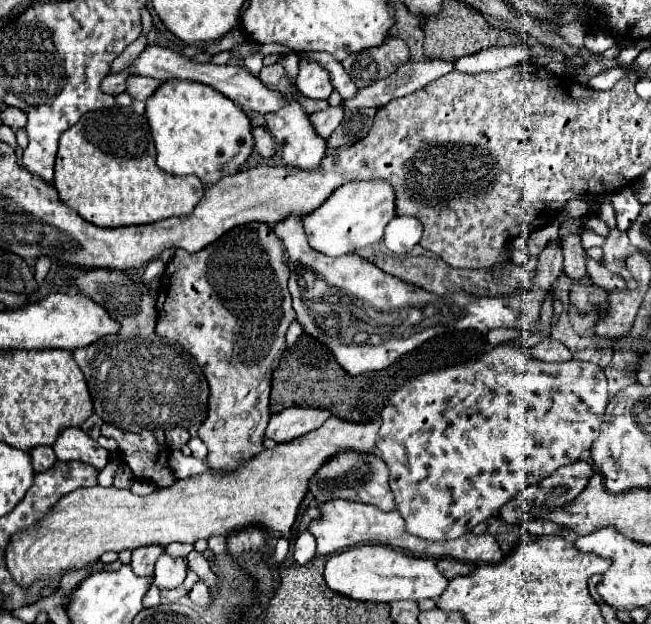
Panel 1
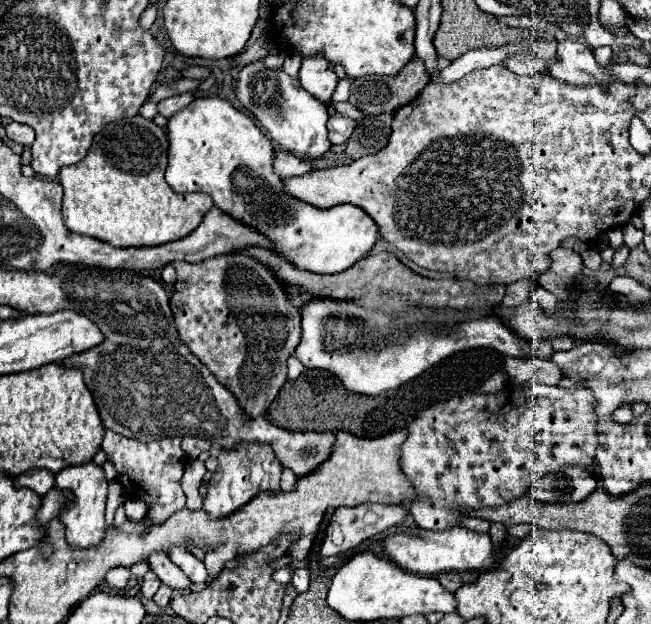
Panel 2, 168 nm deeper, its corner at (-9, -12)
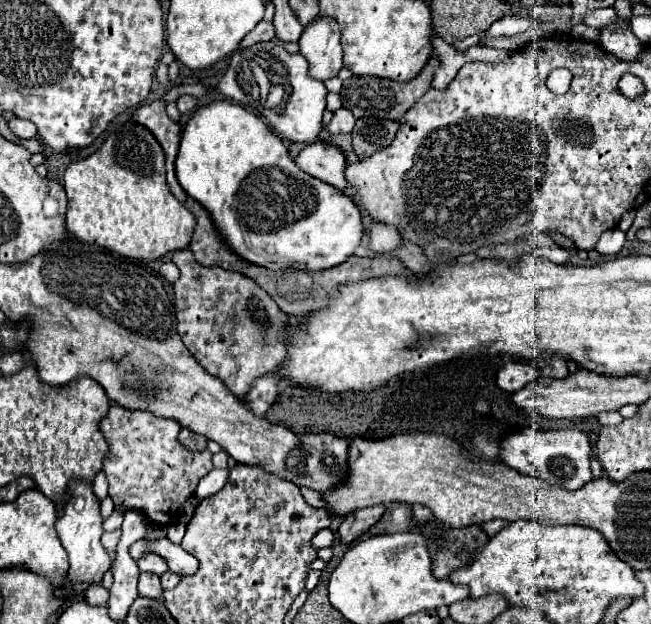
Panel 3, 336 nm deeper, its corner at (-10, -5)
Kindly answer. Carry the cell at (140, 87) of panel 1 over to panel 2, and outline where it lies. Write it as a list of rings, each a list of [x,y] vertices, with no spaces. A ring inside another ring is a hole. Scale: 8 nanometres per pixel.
[[[176,94],[176,96],[172,96],[172,98],[166,98],[166,100],[158,102],[158,114],[170,118],[170,116],[176,114],[180,108],[188,106],[192,100],[194,100],[192,94]]]

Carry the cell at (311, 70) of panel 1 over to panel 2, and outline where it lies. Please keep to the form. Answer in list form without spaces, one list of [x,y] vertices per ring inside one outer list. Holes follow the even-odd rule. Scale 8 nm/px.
[[[314,56],[310,60],[302,60],[300,84],[316,100],[330,104],[334,88],[338,84],[338,76],[334,74],[332,64],[328,60],[322,60],[322,56]]]

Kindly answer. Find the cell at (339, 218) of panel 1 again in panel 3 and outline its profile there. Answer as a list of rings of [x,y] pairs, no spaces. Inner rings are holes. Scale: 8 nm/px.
[[[213,101],[187,121],[175,173],[185,193],[209,211],[221,241],[243,261],[271,271],[287,267],[303,271],[331,269],[351,257],[365,235],[359,207],[339,189],[303,173],[265,121],[231,101]]]

